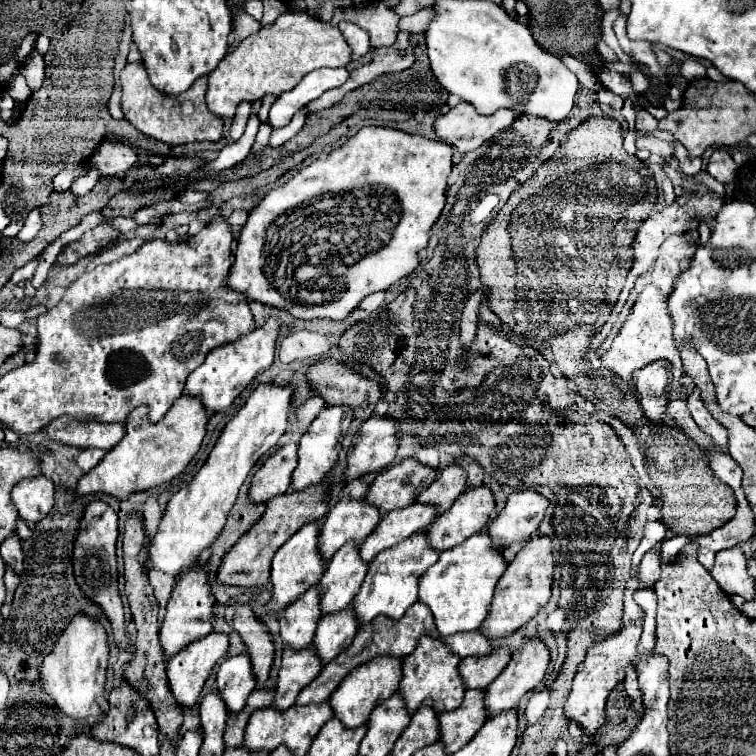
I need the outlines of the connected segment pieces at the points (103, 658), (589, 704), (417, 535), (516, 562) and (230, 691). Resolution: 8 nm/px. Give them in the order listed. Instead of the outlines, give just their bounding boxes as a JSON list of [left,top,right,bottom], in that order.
[[42,616,108,724],[564,624,642,736],[352,530,438,626],[480,536,554,638],[216,654,256,712]]

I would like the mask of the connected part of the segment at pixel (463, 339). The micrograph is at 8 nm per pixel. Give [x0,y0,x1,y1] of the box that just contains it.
[460,288,486,348]

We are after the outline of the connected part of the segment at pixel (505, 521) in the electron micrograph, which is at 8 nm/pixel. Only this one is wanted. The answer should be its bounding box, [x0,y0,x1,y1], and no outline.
[488,490,548,548]

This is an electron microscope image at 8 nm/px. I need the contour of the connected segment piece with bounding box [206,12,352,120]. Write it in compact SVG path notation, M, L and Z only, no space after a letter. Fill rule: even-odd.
M286 12L278 16L272 26L262 28L240 42L238 48L226 54L226 58L208 74L206 106L214 116L232 120L238 104L242 102L254 104L268 94L280 96L292 90L294 84L298 84L310 70L322 66L344 68L350 62L352 50L336 26L324 24L304 12Z

